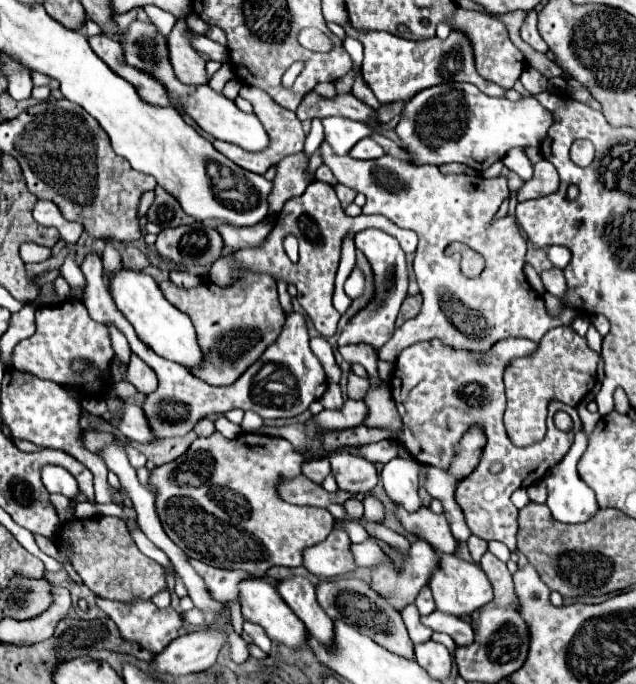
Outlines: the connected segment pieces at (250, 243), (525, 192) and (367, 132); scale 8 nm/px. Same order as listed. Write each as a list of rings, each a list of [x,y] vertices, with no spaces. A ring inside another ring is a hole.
[[[269,220],[259,222],[255,226],[249,226],[249,228],[235,228],[235,226],[221,224],[217,230],[223,236],[223,242],[229,250],[239,250],[239,248],[257,248],[257,246],[261,246],[267,240],[269,232],[273,230],[273,224]]]
[[[541,160],[533,166],[535,174],[529,182],[525,182],[525,186],[517,192],[519,202],[523,200],[531,200],[531,198],[539,198],[539,196],[547,196],[551,192],[557,190],[559,186],[559,176],[555,166],[551,166],[549,160]]]
[[[324,118],[323,127],[325,140],[330,144],[335,154],[345,156],[349,150],[365,136],[373,136],[375,128],[367,124],[357,124],[347,118]]]

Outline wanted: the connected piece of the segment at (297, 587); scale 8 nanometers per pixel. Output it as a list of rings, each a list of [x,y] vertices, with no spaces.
[[[293,576],[281,580],[277,584],[277,592],[289,604],[289,608],[305,622],[307,630],[315,636],[315,640],[323,646],[335,644],[335,626],[333,620],[321,610],[315,598],[315,586],[301,576]]]

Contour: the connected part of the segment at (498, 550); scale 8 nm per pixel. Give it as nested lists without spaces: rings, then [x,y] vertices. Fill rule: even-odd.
[[[499,541],[488,542],[488,550],[494,553],[495,556],[497,556],[504,562],[507,562],[510,559],[511,551],[502,542]]]

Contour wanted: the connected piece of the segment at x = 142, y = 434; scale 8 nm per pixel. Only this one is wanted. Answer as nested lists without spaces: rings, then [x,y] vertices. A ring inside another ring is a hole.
[[[127,404],[125,406],[125,412],[123,412],[123,420],[119,424],[119,430],[129,440],[135,440],[135,442],[141,442],[141,444],[155,442],[151,424],[149,424],[143,408],[139,408],[135,404]]]

